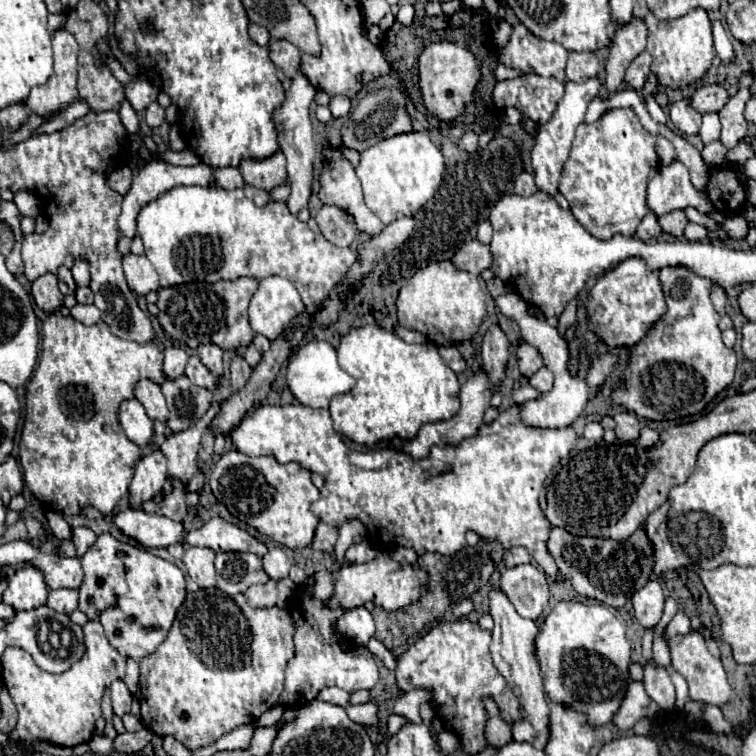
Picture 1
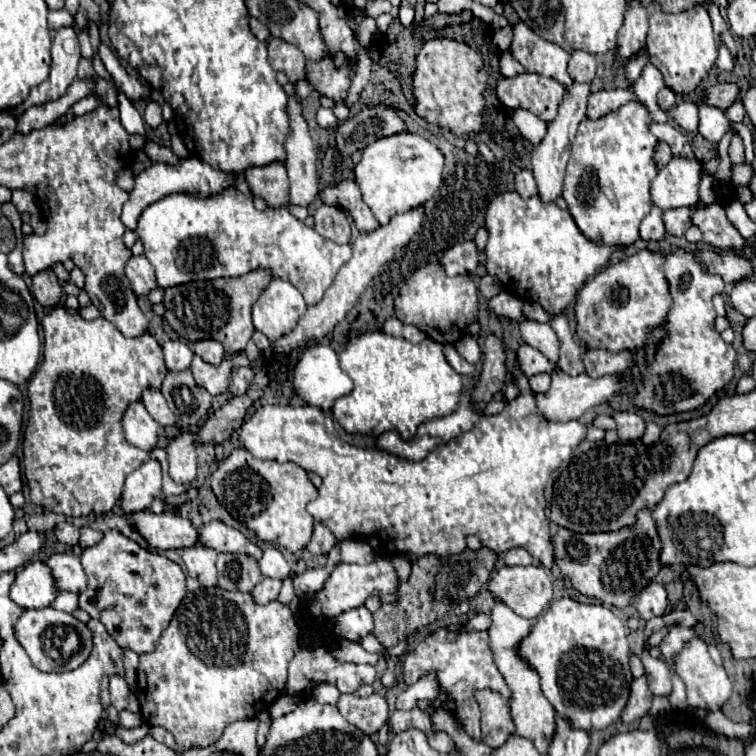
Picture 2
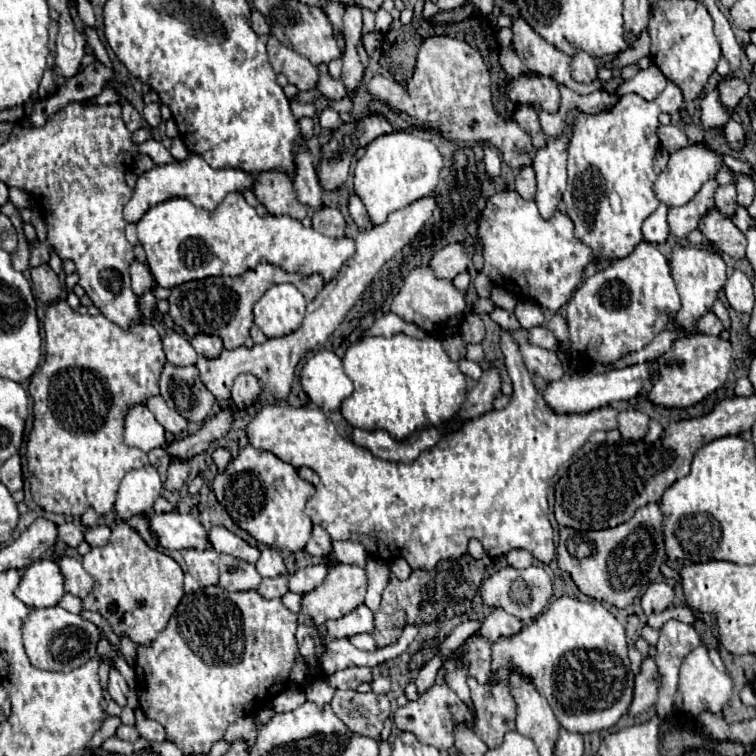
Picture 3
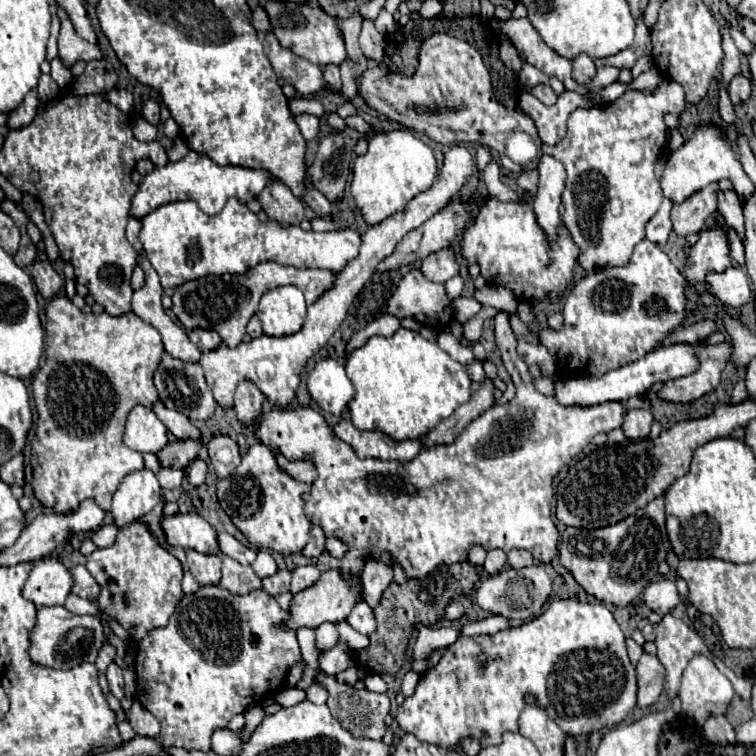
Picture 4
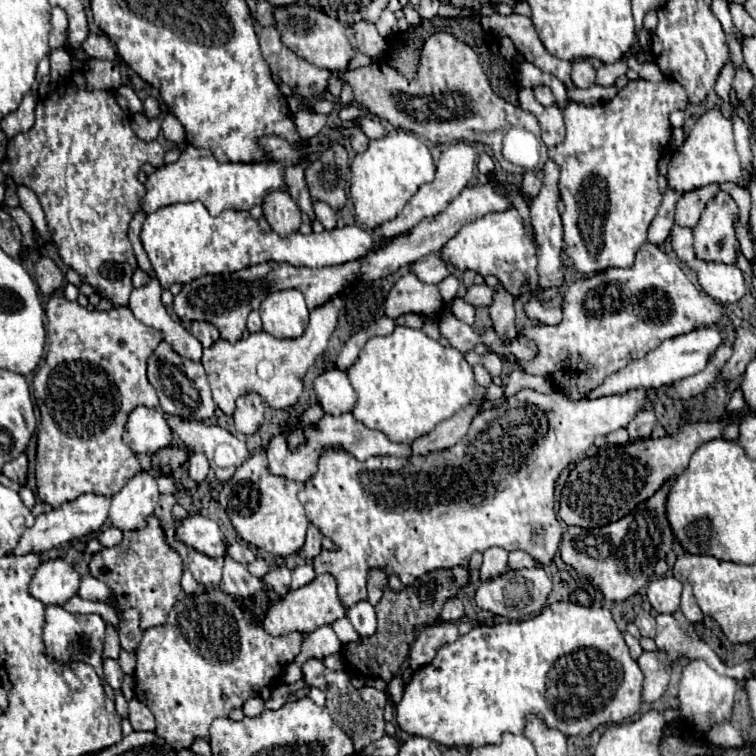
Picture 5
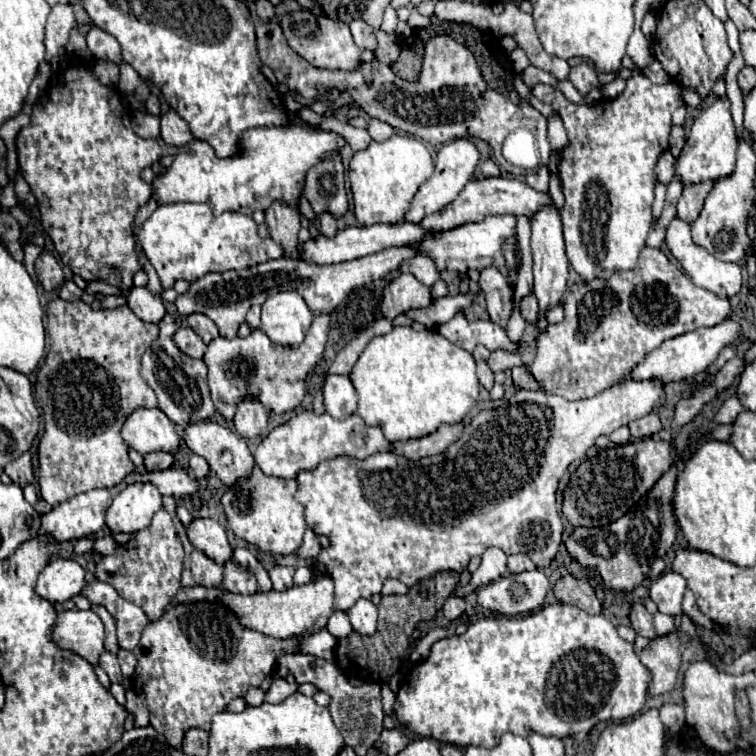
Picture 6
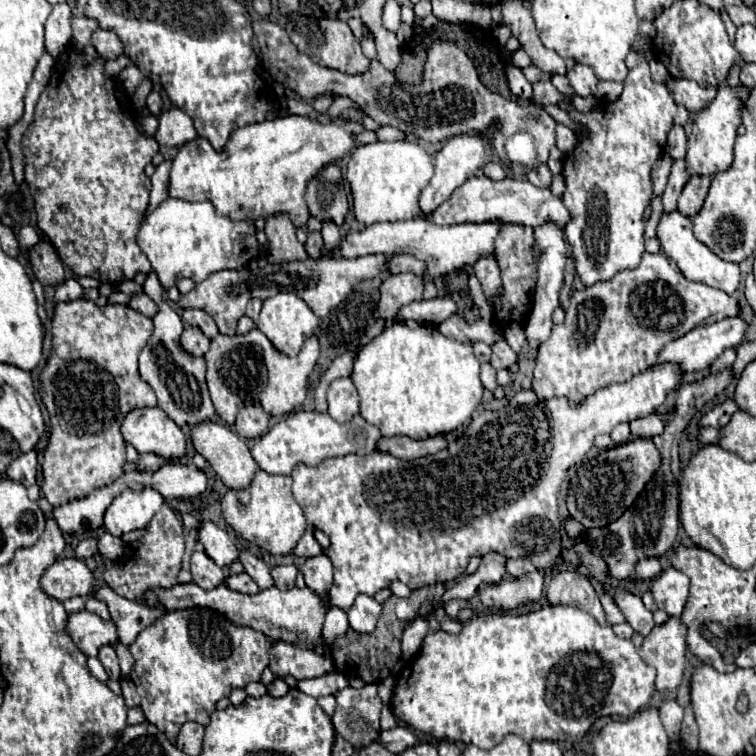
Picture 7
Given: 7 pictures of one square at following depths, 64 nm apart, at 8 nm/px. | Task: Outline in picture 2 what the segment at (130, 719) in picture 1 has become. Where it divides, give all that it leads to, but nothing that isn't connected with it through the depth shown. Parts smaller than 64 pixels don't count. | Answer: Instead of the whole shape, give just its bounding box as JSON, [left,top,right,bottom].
[119,709,144,728]

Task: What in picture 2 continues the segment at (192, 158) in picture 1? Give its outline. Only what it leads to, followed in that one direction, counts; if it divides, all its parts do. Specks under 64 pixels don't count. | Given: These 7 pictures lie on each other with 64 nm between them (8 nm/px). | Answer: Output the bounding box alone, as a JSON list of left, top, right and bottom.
[144,142,180,162]

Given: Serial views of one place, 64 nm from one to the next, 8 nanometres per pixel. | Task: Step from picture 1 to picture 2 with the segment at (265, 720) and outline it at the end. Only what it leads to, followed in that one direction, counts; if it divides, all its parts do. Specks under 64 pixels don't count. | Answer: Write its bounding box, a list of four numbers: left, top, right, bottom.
[270,694,298,718]

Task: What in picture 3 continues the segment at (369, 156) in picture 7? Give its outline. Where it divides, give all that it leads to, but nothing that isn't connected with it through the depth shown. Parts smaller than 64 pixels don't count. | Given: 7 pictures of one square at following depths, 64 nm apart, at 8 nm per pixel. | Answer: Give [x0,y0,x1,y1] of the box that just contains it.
[354,130,442,224]

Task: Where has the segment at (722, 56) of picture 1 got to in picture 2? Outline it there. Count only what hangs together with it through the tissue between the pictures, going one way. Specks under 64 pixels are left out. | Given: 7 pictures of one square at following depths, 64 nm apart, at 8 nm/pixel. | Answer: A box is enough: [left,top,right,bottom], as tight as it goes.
[716,43,734,70]

